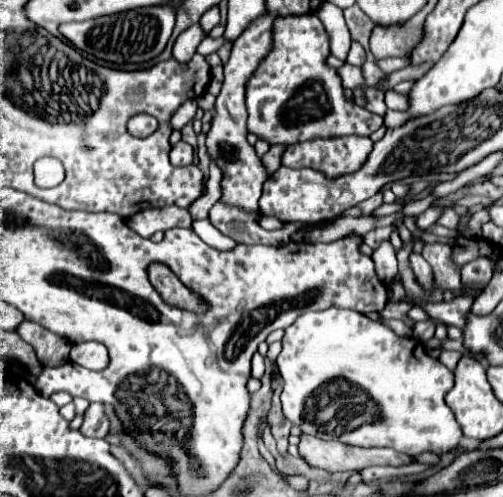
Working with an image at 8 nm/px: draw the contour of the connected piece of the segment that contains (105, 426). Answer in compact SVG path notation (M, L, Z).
M90 404L90 408L84 414L84 424L80 430L86 436L98 436L98 438L104 438L110 432L110 420L106 418L102 404Z

